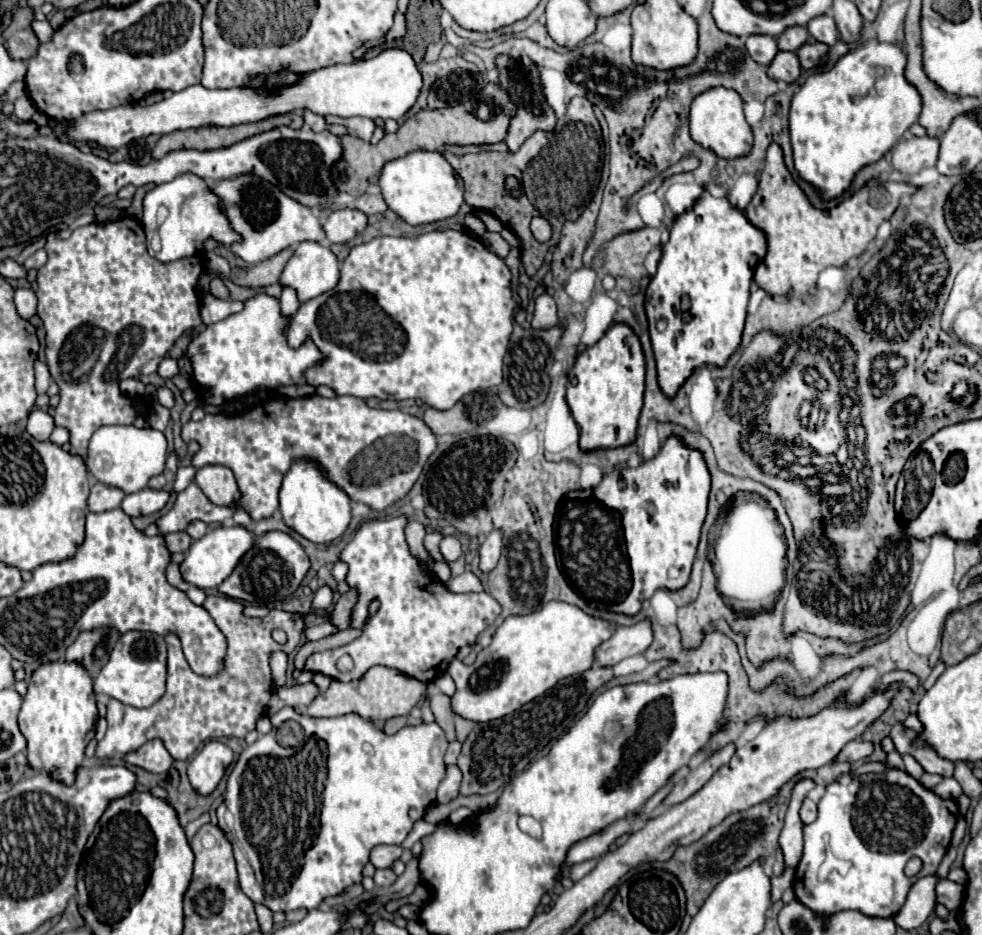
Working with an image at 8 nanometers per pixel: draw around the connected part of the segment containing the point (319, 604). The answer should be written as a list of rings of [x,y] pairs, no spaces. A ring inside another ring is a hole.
[[[323,586],[319,588],[320,590],[317,590],[314,593],[313,601],[312,601],[312,610],[307,613],[302,614],[296,614],[295,618],[299,618],[300,616],[308,617],[314,613],[315,610],[322,609],[322,608],[328,608],[333,605],[333,593],[334,591],[329,588],[328,586]]]

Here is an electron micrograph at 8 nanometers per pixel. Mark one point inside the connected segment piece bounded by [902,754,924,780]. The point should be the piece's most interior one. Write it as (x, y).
(913, 768)

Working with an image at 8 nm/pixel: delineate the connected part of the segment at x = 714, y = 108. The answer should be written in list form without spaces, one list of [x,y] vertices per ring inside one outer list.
[[[712,88],[694,98],[690,108],[690,136],[696,144],[714,152],[718,158],[732,160],[746,156],[748,148],[752,148],[752,130],[742,114],[742,98],[726,88]]]

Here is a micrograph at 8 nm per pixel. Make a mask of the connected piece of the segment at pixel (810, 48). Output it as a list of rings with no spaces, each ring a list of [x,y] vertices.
[[[810,40],[798,50],[798,58],[800,58],[800,64],[804,70],[814,70],[826,62],[828,46],[820,44],[816,40]]]

